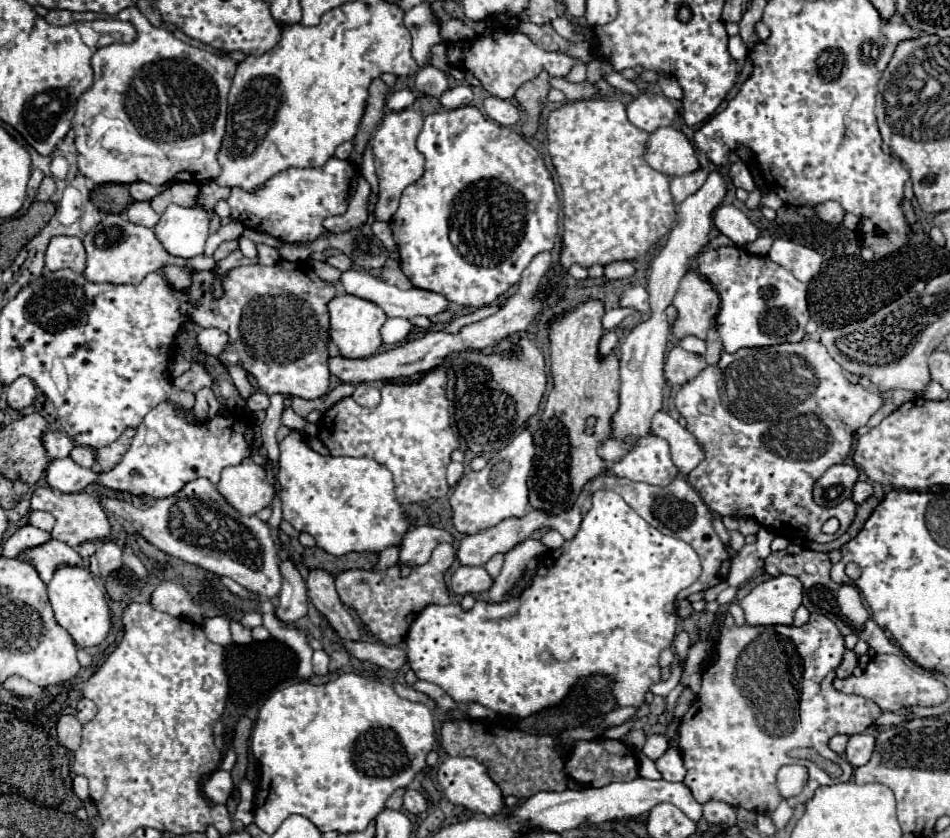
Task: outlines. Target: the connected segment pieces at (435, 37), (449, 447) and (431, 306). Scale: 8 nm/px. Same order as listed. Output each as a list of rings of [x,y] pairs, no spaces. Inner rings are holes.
[[[419,3],[405,13],[405,27],[413,35],[413,57],[415,61],[425,67],[431,57],[431,47],[441,43],[441,27],[433,13],[431,3]]]
[[[437,367],[419,383],[385,383],[381,403],[375,409],[345,397],[323,413],[319,439],[331,455],[367,457],[385,465],[393,473],[397,501],[401,505],[439,499],[449,493],[445,469],[451,463],[451,451],[459,447],[449,427],[449,401],[445,397],[447,371]]]
[[[349,269],[345,273],[341,273],[341,279],[339,283],[343,285],[345,293],[349,295],[355,295],[355,297],[361,297],[361,299],[367,299],[375,305],[379,305],[387,317],[417,317],[417,315],[425,315],[425,317],[433,317],[441,311],[447,309],[449,301],[439,295],[439,293],[433,293],[433,291],[425,291],[425,289],[399,289],[399,287],[393,287],[389,283],[385,283],[383,279],[371,275],[369,271],[361,271],[361,269]]]

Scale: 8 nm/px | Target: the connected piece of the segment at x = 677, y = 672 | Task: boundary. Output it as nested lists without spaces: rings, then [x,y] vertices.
[[[678,664],[674,667],[674,672],[668,680],[653,684],[649,691],[652,694],[666,697],[680,683],[681,674],[682,669],[680,664]]]

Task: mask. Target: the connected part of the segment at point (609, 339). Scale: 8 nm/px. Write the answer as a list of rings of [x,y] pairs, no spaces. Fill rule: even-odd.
[[[613,329],[613,331],[607,331],[601,339],[601,345],[599,345],[599,353],[605,357],[611,349],[615,349],[619,345],[619,333]]]

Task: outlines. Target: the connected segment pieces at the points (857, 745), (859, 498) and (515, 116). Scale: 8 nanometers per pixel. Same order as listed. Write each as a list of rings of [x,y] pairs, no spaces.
[[[861,733],[861,735],[851,735],[845,747],[845,757],[853,767],[865,765],[871,759],[873,753],[873,745],[875,745],[875,737]]]
[[[857,481],[853,487],[853,493],[851,493],[851,499],[855,503],[863,503],[869,495],[873,495],[873,487],[867,481]]]
[[[487,97],[487,99],[483,101],[483,107],[485,107],[485,113],[487,113],[493,121],[497,121],[497,123],[501,123],[501,125],[505,125],[505,127],[515,125],[515,123],[521,119],[519,107],[517,107],[513,101],[507,101],[507,99]]]

